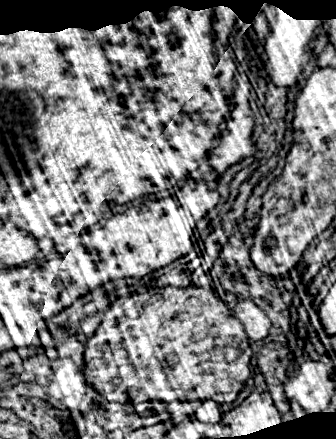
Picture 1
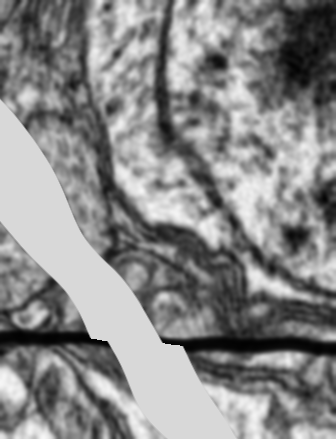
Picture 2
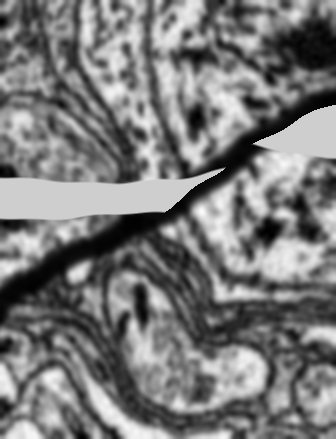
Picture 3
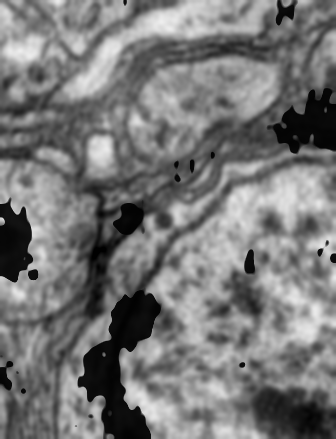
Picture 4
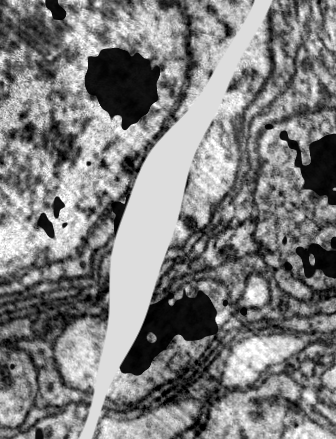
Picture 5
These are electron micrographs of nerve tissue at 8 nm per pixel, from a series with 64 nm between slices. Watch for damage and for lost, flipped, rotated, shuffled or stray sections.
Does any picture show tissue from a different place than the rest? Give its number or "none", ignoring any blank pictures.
none

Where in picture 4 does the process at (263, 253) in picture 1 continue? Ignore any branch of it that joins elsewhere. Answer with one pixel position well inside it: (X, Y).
(232, 88)

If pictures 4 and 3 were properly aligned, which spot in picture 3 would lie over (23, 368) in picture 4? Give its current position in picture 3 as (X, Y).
(35, 56)

